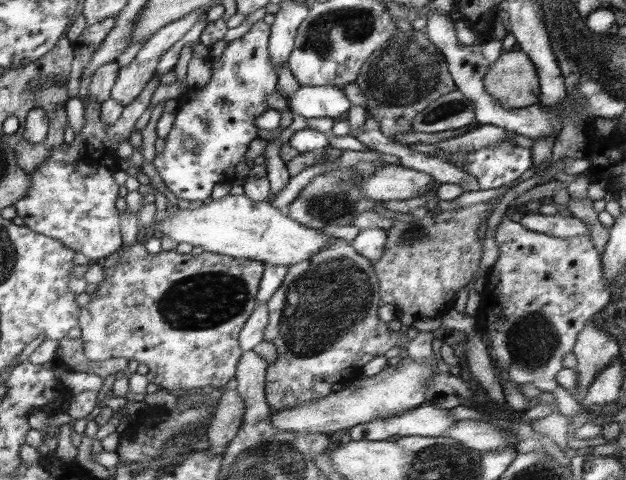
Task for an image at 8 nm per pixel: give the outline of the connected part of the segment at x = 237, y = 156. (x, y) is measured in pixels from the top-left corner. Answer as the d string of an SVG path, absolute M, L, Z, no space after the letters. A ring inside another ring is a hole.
M263 20L251 25L251 29L242 37L233 39L225 47L223 54L218 59L210 61L211 79L205 86L190 91L181 96L178 102L177 115L171 132L167 135L165 150L153 159L153 166L165 186L177 196L191 202L200 204L214 191L218 184L233 183L235 177L235 165L245 157L249 143L253 141L253 135L257 138L257 125L255 119L267 111L267 97L277 87L277 74L274 69L274 59L271 58L270 25ZM185 139L196 140L196 147L190 151L183 149Z

